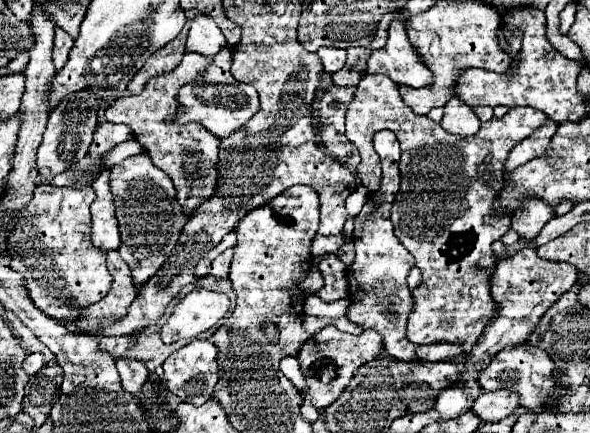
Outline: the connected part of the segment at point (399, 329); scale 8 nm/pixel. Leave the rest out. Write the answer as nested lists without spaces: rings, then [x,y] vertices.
[[[377,131],[375,133],[375,151],[381,157],[381,185],[377,191],[369,193],[367,203],[363,205],[361,213],[355,217],[355,231],[353,231],[353,243],[355,243],[355,261],[347,269],[347,291],[351,305],[347,309],[347,319],[363,329],[375,329],[383,337],[383,349],[389,357],[399,361],[415,361],[415,351],[419,345],[413,345],[405,337],[405,325],[407,317],[413,311],[413,295],[409,293],[407,275],[409,267],[415,267],[413,255],[397,241],[393,235],[393,225],[389,225],[389,209],[399,189],[399,141],[393,131]]]

